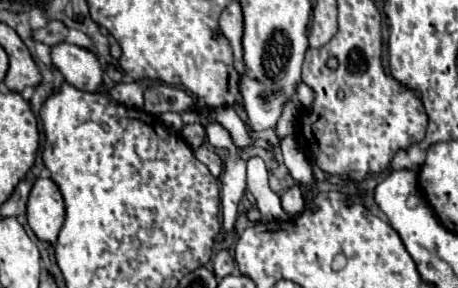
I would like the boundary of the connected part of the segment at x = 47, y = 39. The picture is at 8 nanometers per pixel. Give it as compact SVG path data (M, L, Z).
M51 21L47 27L39 29L39 31L35 33L35 37L37 37L39 41L47 43L49 47L53 47L53 45L59 45L59 43L65 41L67 31L69 31L69 29L67 29L61 21Z

